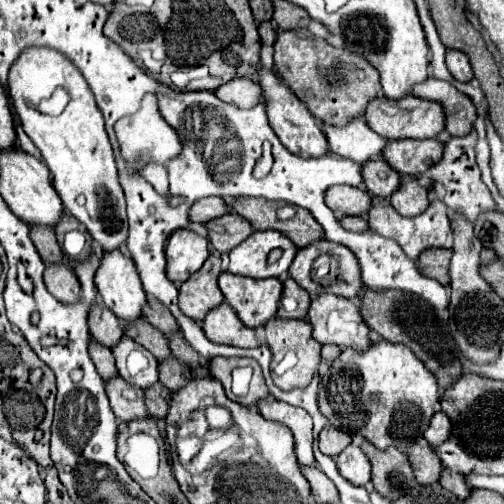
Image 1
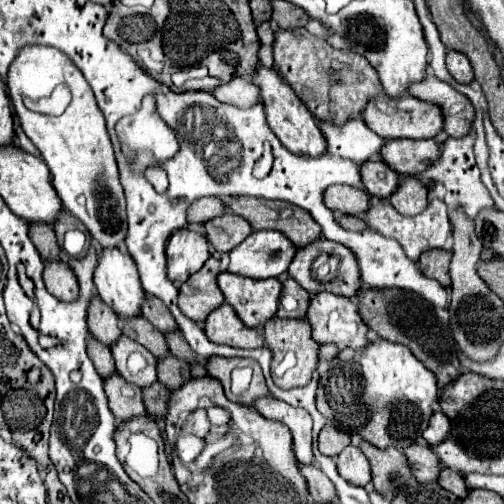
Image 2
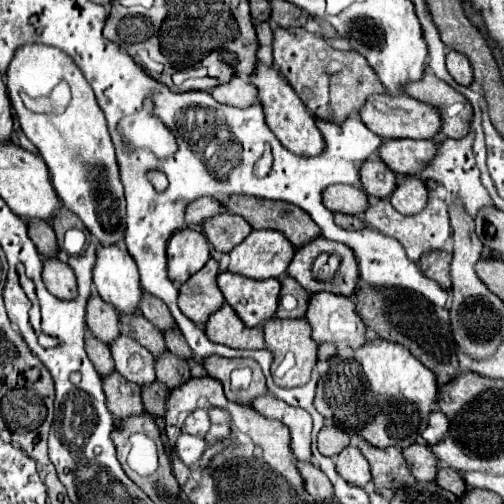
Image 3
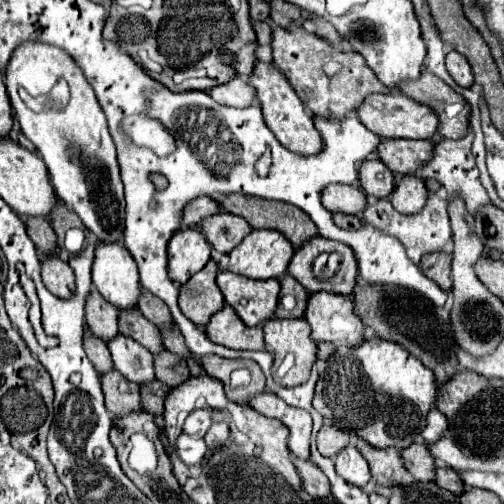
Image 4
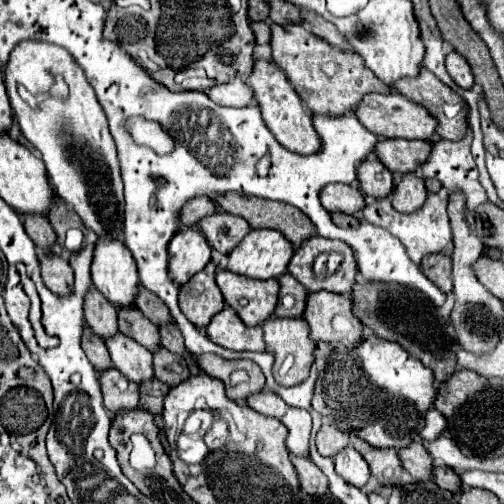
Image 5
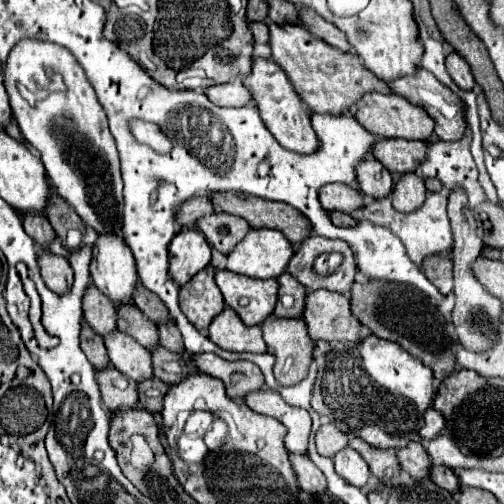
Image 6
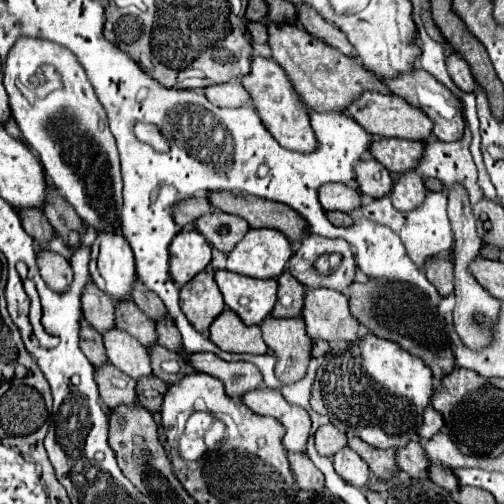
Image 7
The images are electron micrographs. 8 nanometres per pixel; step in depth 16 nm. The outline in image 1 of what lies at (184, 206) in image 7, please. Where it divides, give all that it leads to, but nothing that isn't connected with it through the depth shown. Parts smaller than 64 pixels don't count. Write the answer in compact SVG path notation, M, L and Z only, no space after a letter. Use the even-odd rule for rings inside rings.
M204 198L204 200L198 200L192 208L192 222L208 222L208 220L214 220L218 216L224 216L230 212L230 206L222 200L222 198Z

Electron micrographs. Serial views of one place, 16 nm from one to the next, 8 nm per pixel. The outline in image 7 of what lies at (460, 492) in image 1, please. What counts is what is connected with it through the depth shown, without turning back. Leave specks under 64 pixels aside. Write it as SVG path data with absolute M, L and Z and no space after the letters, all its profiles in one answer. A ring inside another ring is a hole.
M430 464L430 480L448 492L454 492L460 486L454 472L438 464Z

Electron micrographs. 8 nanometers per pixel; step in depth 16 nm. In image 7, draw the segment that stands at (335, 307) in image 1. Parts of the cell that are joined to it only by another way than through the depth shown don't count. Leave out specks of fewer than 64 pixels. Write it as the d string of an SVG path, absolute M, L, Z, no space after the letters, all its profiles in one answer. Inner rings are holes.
M318 288L306 290L302 318L308 326L308 336L312 340L342 340L346 344L354 344L358 336L358 320L350 314L348 296Z

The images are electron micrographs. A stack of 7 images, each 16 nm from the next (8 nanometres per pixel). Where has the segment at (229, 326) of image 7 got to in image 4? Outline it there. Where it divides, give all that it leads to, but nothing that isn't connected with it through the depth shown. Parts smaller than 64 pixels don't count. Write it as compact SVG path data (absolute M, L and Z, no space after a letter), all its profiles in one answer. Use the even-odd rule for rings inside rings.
M224 304L222 310L218 310L208 324L204 326L206 336L214 344L222 344L234 350L258 350L264 348L264 338L262 338L262 328L250 328L242 324L242 320L236 316L236 312Z

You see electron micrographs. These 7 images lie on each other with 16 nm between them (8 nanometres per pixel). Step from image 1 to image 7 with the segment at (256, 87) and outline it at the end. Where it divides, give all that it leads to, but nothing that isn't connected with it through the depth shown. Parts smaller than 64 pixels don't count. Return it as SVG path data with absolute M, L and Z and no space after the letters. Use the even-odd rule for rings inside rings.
M230 80L226 84L216 84L216 86L208 86L204 90L204 96L216 104L216 106L244 106L250 104L252 98L248 96L248 90L240 84L240 80Z

